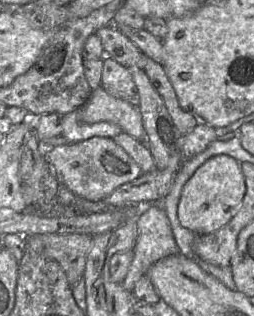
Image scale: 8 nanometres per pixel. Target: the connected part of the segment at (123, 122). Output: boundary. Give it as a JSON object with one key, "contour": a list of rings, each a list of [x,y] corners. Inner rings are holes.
{"contour":[[[102,86],[92,90],[86,103],[79,109],[80,122],[92,124],[108,121],[116,124],[122,132],[127,133],[139,141],[145,141],[145,129],[138,107],[127,101],[109,95]]]}

